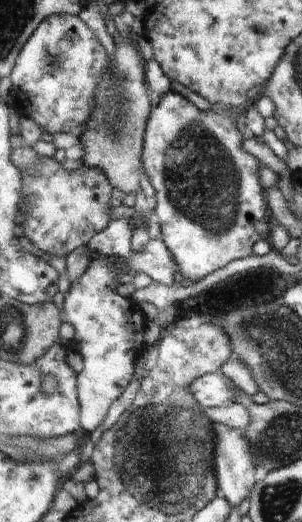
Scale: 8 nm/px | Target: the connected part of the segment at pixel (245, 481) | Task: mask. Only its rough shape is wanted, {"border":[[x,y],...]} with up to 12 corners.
{"border":[[214,423],[217,488],[233,506],[256,485],[242,433]]}

